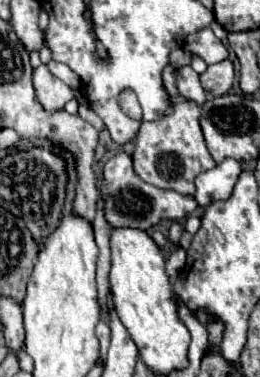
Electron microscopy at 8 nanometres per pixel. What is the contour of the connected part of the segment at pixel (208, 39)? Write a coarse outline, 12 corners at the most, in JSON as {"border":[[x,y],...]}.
{"border":[[210,28],[190,34],[186,50],[206,64],[228,58]]}

